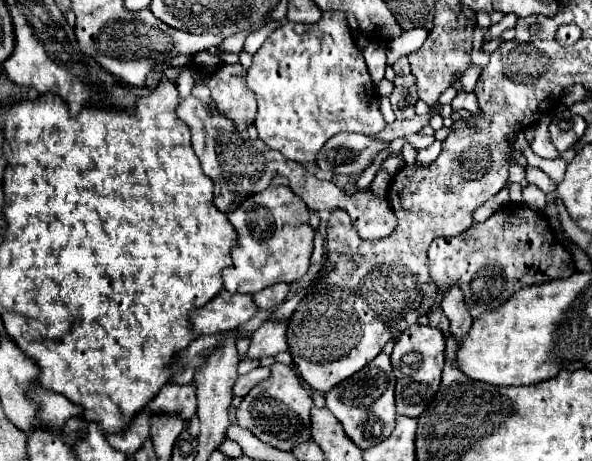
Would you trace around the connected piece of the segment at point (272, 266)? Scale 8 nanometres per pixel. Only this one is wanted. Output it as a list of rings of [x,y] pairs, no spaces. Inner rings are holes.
[[[269,185],[259,195],[251,195],[231,211],[229,221],[237,233],[237,243],[231,251],[233,265],[223,271],[223,287],[229,293],[253,295],[275,283],[295,283],[307,273],[313,251],[309,209],[289,187]]]

